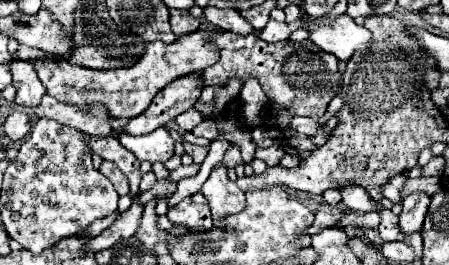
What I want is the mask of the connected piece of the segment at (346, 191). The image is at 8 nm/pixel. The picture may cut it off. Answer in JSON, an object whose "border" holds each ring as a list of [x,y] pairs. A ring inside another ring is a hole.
{"border":[[[346,183],[346,187],[342,189],[342,203],[346,209],[356,211],[356,213],[368,213],[368,211],[376,209],[376,205],[370,199],[370,195],[366,193],[366,189],[362,189],[356,183]]]}

